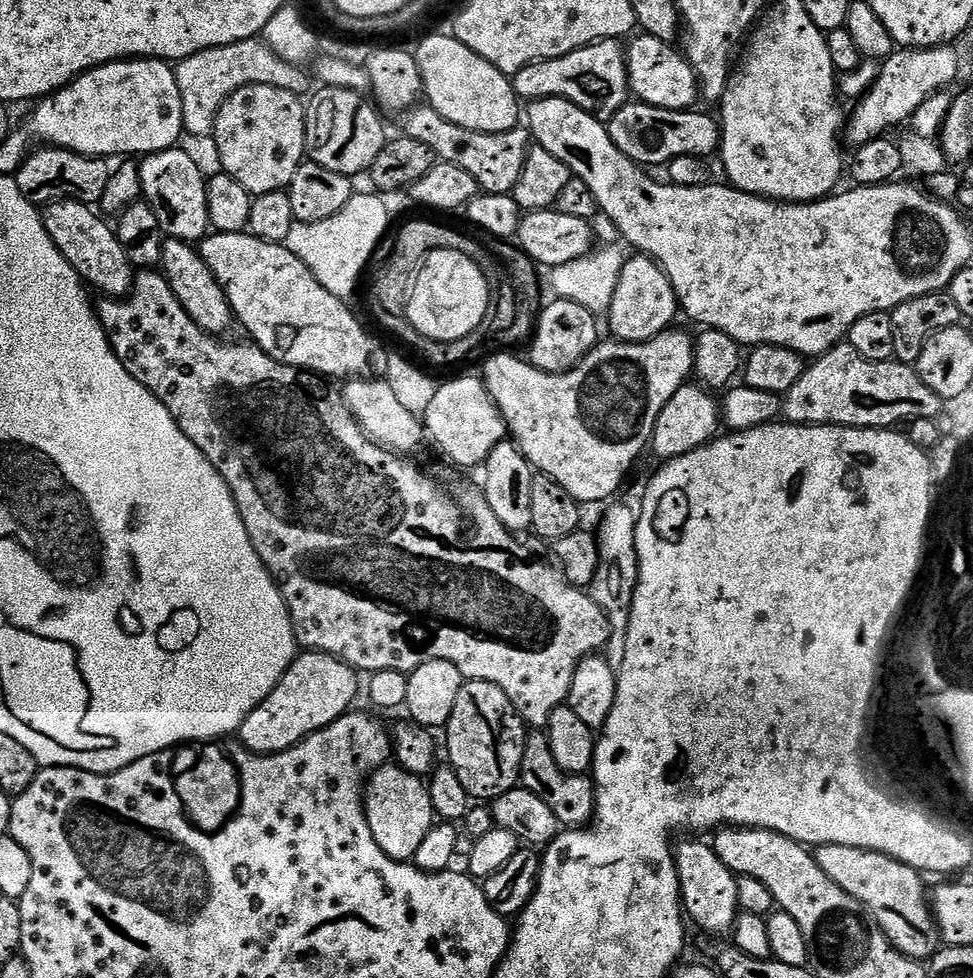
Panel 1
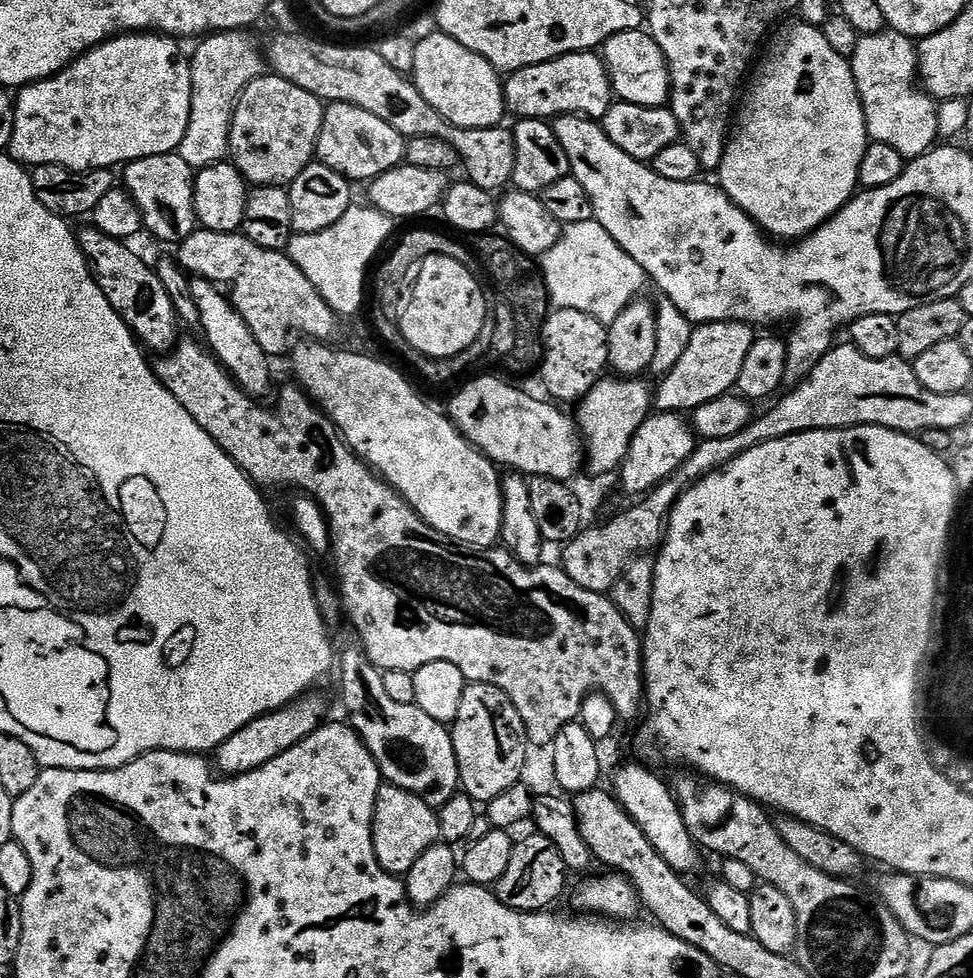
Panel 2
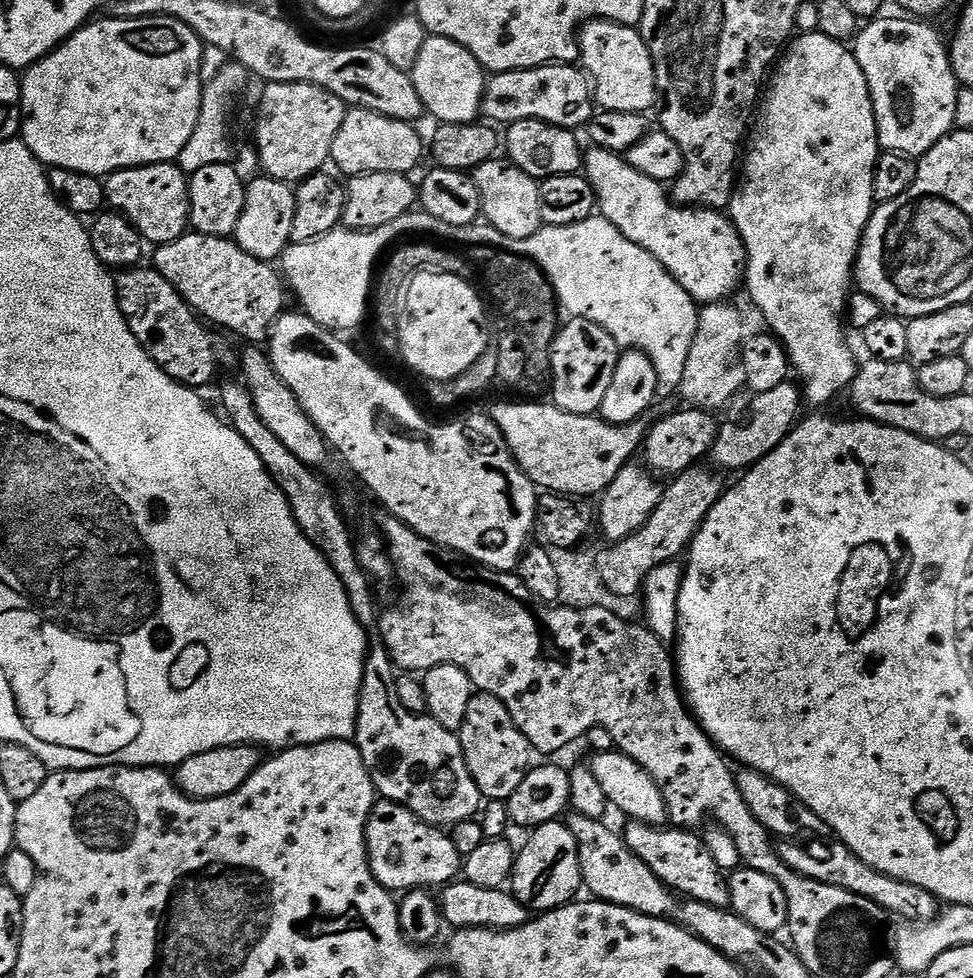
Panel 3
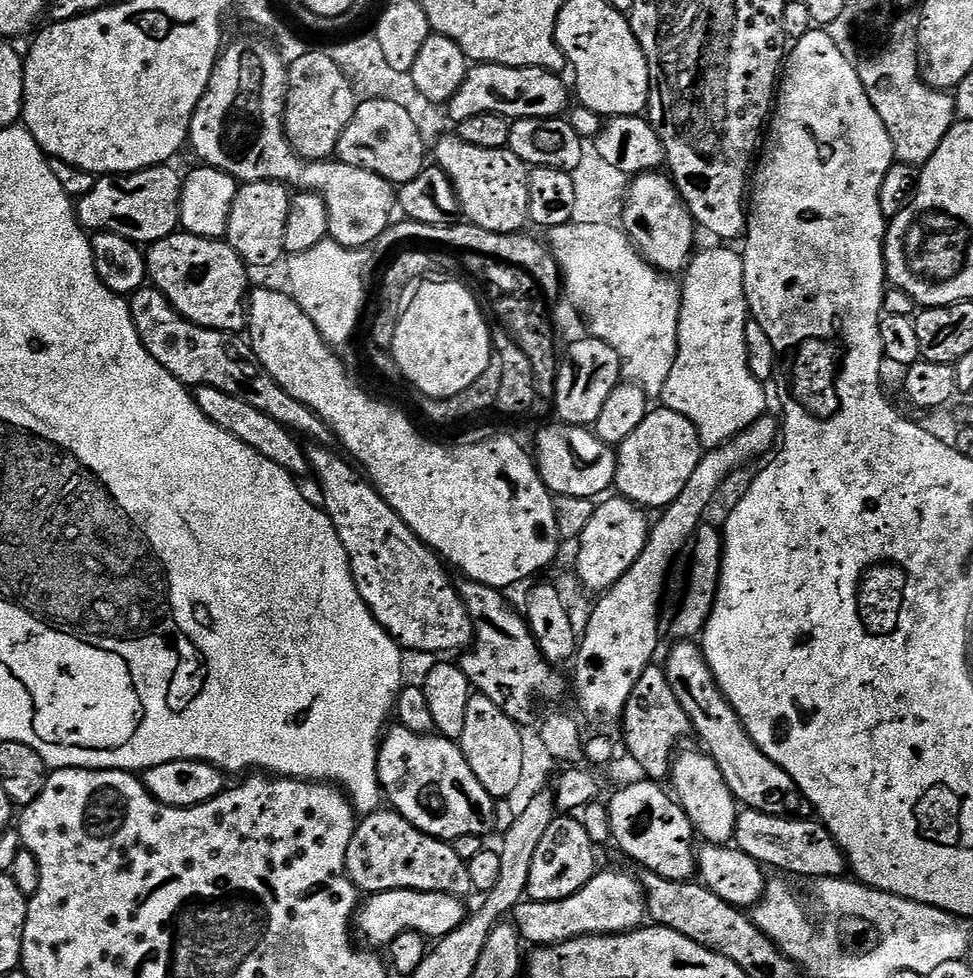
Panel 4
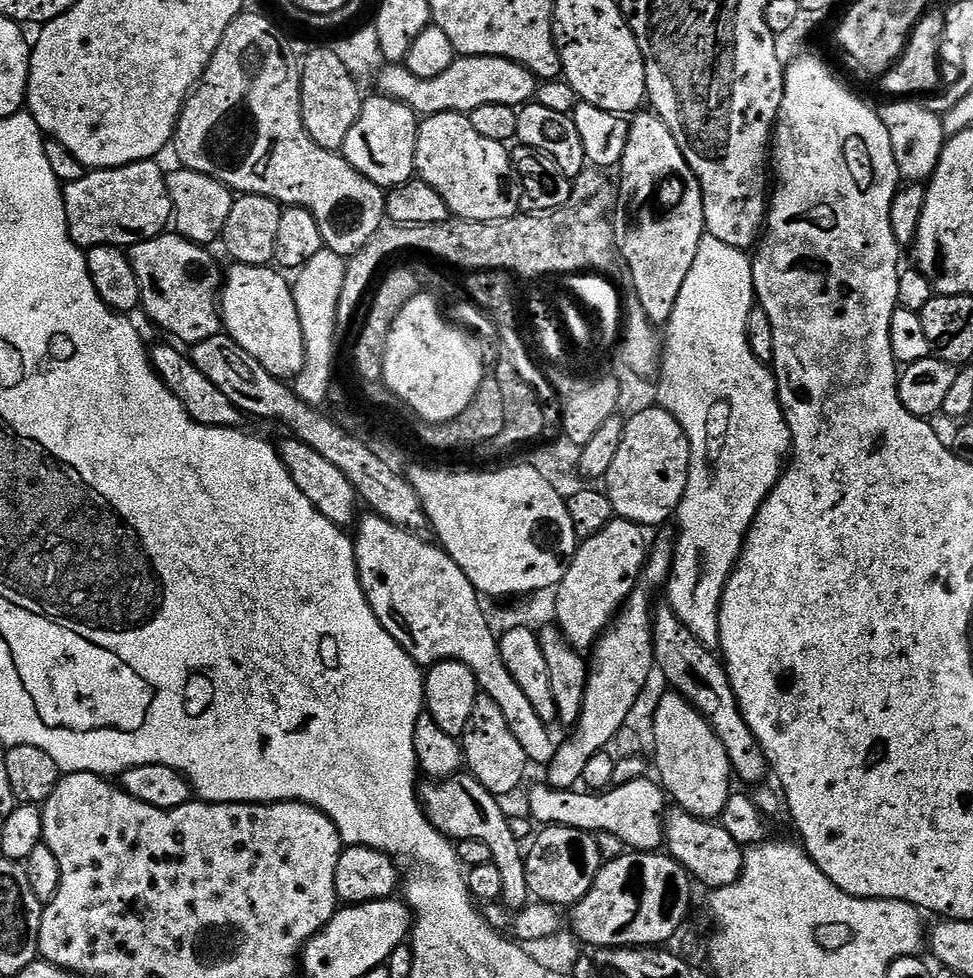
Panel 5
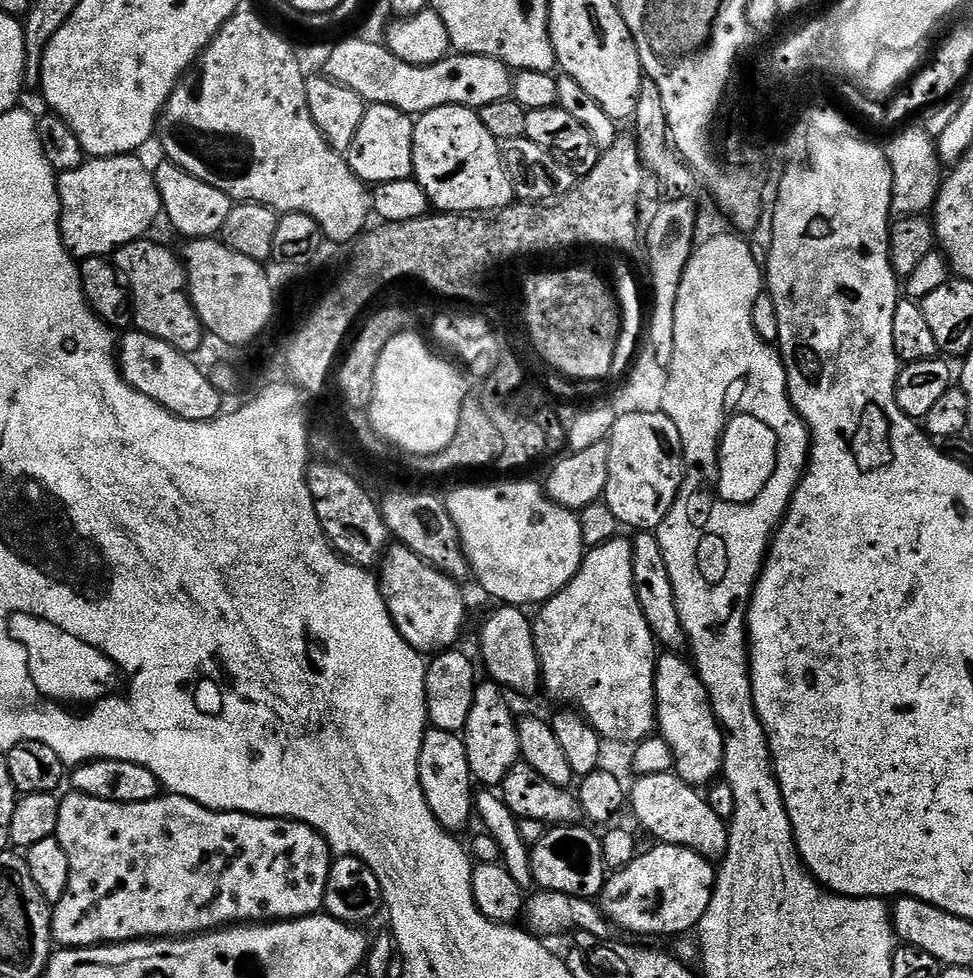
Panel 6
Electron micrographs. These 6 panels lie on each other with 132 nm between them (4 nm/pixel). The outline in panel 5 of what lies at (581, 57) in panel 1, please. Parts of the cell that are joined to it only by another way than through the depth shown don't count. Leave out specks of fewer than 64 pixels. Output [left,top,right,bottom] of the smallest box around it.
[378,56,538,117]

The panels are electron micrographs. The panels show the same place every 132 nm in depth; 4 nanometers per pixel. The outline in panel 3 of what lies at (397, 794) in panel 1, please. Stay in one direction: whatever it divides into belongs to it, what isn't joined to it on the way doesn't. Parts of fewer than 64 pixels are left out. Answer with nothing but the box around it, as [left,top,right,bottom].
[364,799,462,890]

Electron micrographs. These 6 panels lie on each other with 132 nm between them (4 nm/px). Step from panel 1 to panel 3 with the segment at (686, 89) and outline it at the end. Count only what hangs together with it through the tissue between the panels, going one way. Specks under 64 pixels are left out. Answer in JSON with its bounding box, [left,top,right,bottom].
[578,20,658,114]

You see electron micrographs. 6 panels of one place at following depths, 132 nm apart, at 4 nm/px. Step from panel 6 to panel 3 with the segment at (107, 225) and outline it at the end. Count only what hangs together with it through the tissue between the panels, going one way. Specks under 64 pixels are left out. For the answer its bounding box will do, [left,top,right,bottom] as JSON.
[103,163,186,245]

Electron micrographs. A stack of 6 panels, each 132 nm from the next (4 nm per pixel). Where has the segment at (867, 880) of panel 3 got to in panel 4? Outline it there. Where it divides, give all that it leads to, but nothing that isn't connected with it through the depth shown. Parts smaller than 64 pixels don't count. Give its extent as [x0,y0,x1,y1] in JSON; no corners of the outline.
[734,808,846,882]

